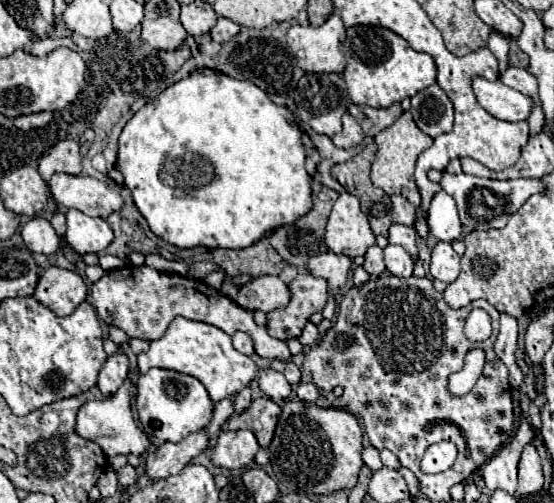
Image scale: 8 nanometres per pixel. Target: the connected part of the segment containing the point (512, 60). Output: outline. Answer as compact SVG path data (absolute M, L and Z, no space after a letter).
M505 35L509 40L509 57L508 57L508 66L513 67L527 67L527 55L519 49L517 45L517 39L509 35Z

